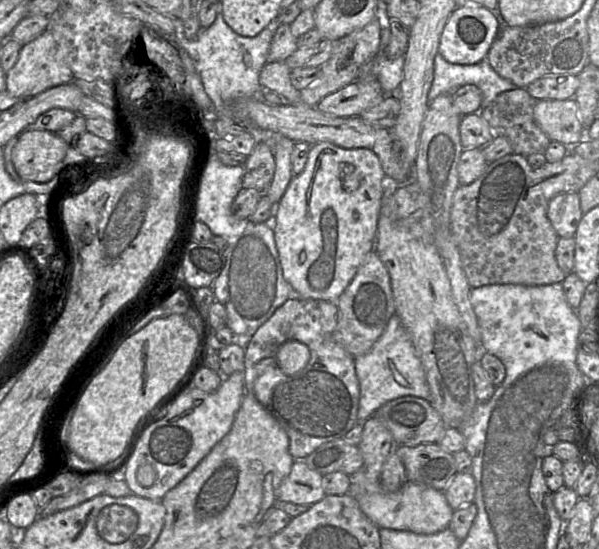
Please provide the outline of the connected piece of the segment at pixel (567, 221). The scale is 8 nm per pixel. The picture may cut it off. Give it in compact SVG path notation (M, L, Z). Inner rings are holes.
M560 193L553 197L548 204L547 216L559 237L574 237L583 216L579 193Z

